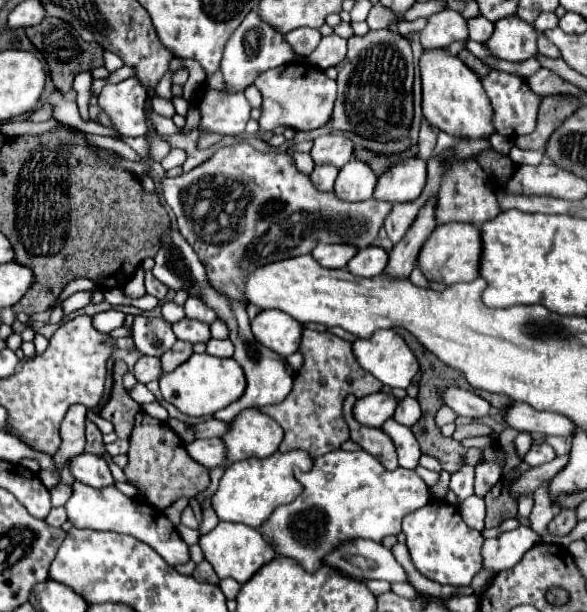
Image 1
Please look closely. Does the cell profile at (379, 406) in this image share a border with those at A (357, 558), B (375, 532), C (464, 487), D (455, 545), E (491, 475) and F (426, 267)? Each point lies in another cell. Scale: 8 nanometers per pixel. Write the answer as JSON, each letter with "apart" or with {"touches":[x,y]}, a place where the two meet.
{"A":"apart","B":"apart","C":"apart","D":"apart","E":"apart","F":"apart"}

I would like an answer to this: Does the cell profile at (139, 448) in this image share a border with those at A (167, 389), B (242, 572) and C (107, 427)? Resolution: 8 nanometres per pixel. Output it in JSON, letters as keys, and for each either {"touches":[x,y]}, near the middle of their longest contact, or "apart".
{"A":"apart","B":"apart","C":"apart"}

